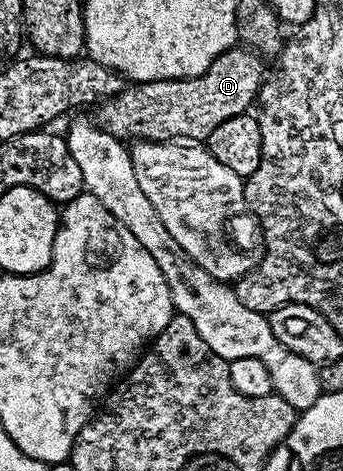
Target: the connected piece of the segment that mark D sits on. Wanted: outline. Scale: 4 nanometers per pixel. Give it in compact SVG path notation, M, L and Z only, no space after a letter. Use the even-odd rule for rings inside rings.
M237 45L229 49L226 53L222 53L213 63L210 65L210 69L206 69L204 75L198 77L190 77L189 79L155 79L149 83L137 82L136 87L132 85L125 86L124 90L119 91L114 97L103 100L95 108L96 115L94 114L94 122L100 130L110 133L114 138L121 141L143 141L145 143L167 143L169 141L204 141L207 140L210 133L214 133L214 129L218 129L218 125L222 125L222 121L230 121L230 117L235 115L243 115L249 110L248 107L257 102L260 94L262 84L265 82L266 74L264 75L264 67L262 64L261 56L257 55L256 52L248 50L243 45Z

